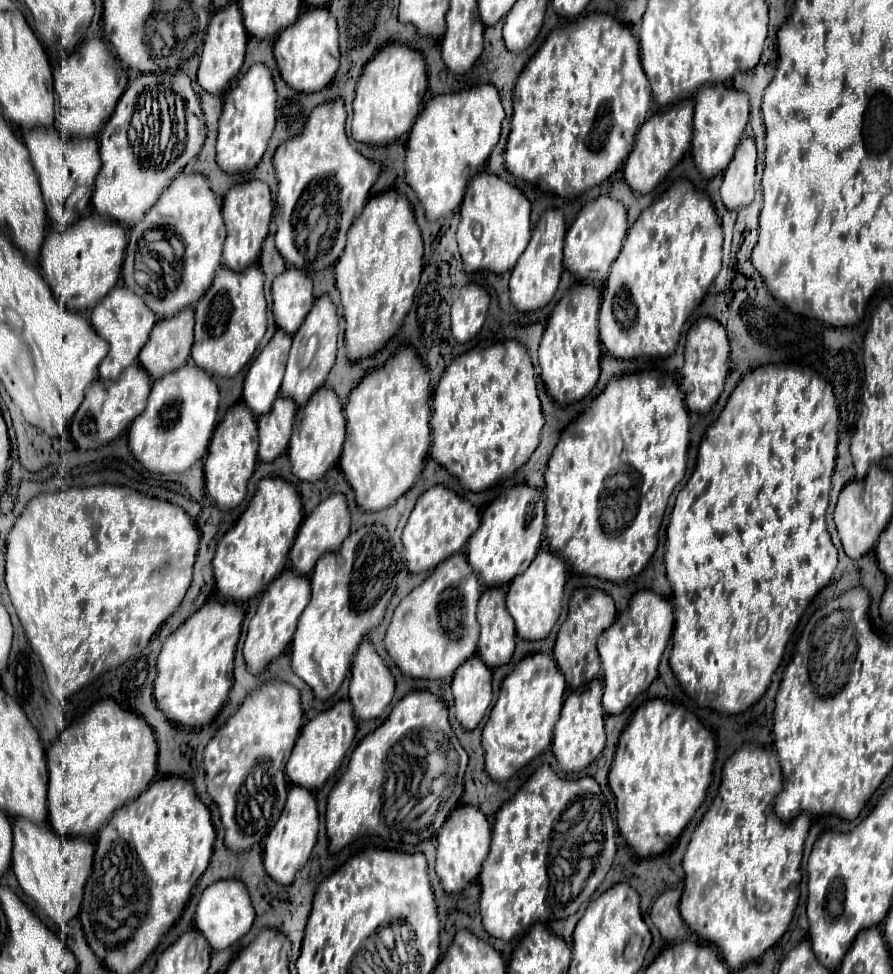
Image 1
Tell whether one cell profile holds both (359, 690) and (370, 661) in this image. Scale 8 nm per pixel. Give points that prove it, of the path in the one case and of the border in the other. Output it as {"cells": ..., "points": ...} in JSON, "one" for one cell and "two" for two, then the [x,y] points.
{"cells":"one","points":[[363,685]]}

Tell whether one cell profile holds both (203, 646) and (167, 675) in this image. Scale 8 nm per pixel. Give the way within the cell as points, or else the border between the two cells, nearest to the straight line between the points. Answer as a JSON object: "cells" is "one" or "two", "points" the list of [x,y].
{"cells":"one","points":[[183,647]]}

